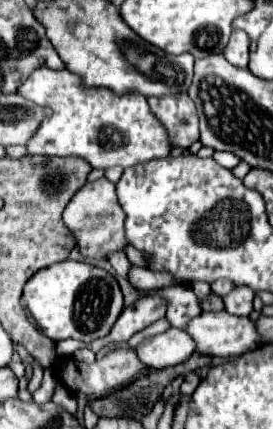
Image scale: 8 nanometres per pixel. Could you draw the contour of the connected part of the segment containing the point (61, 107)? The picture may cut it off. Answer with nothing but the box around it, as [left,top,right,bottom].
[18,67,172,169]

